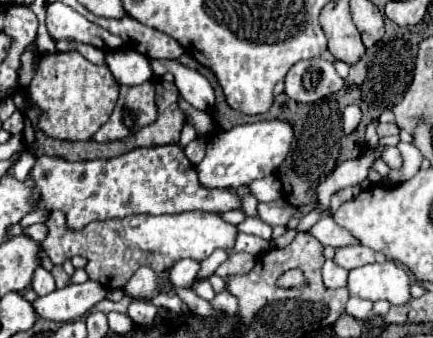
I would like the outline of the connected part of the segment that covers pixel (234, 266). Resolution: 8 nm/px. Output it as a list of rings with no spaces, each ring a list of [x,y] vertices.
[[[232,252],[232,254],[228,256],[228,260],[218,266],[216,274],[222,276],[222,278],[228,278],[228,276],[232,276],[232,274],[246,274],[246,272],[252,270],[254,262],[256,262],[256,256],[252,256],[252,254]]]

